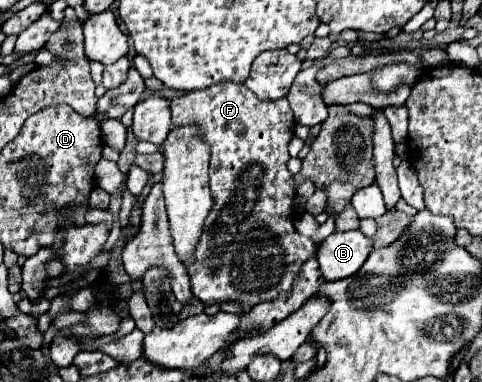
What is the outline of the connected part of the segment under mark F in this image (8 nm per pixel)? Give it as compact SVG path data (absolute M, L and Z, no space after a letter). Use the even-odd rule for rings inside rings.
M220 83L202 91L188 91L172 97L170 113L172 129L194 125L200 139L204 139L212 151L210 189L214 205L206 217L204 233L196 247L196 263L188 271L194 297L206 305L234 301L254 307L260 301L272 301L280 293L288 293L304 263L316 253L316 243L308 237L302 237L294 229L296 187L286 163L290 159L288 143L294 137L296 121L288 99L282 97L278 101L260 101L244 85Z

